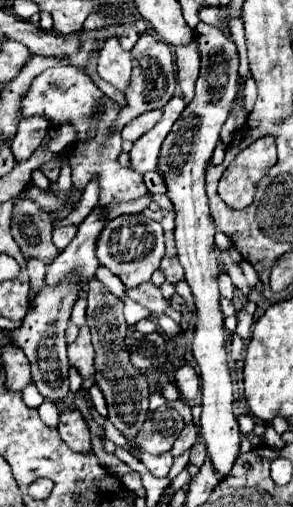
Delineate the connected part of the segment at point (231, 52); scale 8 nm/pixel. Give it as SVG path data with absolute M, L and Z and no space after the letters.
M198 23L196 43L200 51L200 77L196 81L196 95L182 111L180 119L174 123L172 131L166 135L160 149L158 173L164 177L168 197L176 213L176 251L180 265L186 271L186 281L194 295L196 311L196 333L194 333L194 359L200 367L202 379L202 429L200 435L206 441L208 457L214 463L214 469L220 477L226 477L240 455L240 427L232 411L232 375L228 367L228 349L226 349L226 329L224 315L220 309L220 291L218 291L218 261L214 249L214 223L208 209L208 199L204 191L206 165L212 159L214 147L218 143L220 129L230 113L230 107L238 93L238 51L230 37L224 35L220 27Z

